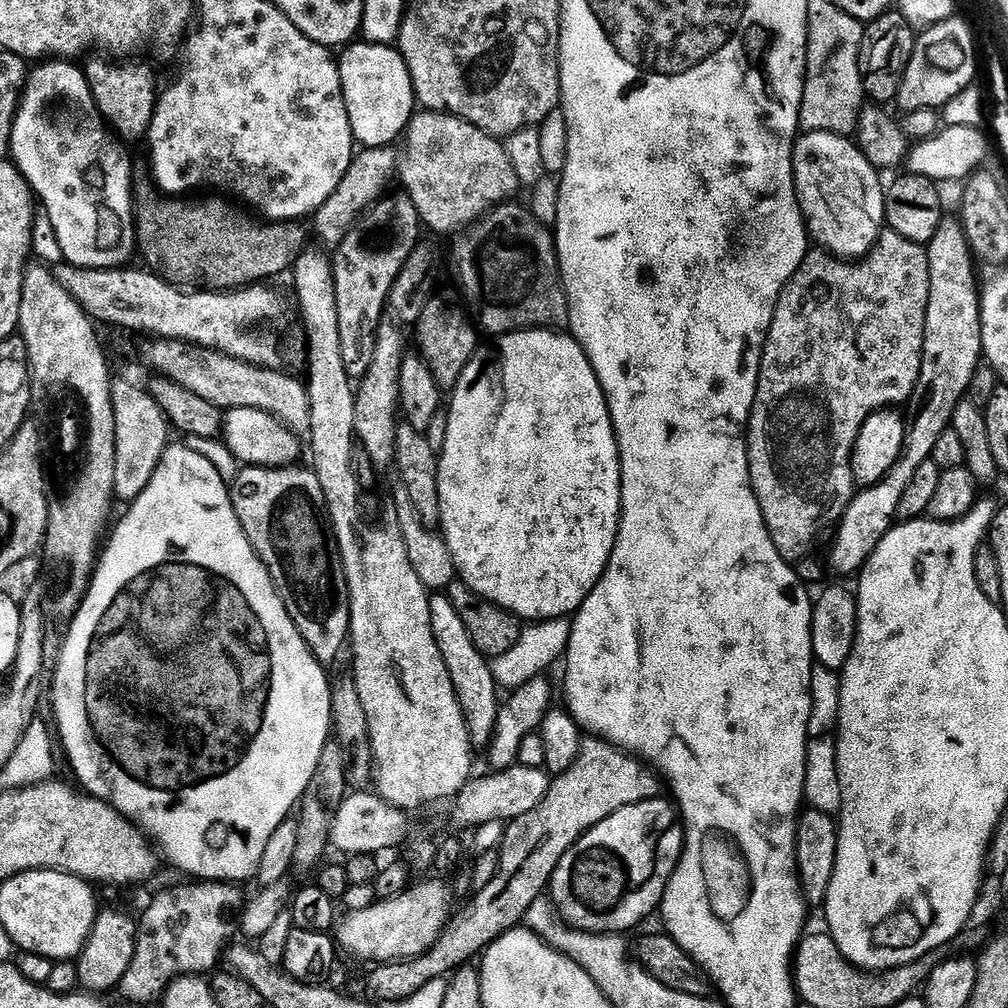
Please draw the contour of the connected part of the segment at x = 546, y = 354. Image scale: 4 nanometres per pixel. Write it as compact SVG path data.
M552 328L509 332L508 335L499 337L500 352L473 356L466 370L462 370L456 387L451 389L452 405L448 408L444 445L439 445L438 448L439 527L448 542L459 579L466 581L479 596L502 606L524 622L558 620L576 613L582 602L586 602L590 590L594 590L594 586L602 578L620 529L620 451L616 445L616 431L608 403L582 346L571 334L561 332Z

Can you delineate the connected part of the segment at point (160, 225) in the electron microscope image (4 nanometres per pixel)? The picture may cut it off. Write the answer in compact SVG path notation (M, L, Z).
M151 175L135 177L134 219L138 256L168 283L184 290L234 292L261 282L272 282L287 268L289 271L305 252L307 244L304 243L308 236L304 233L303 223L261 222L227 199L208 199L212 200L191 204L188 198L169 198L156 187Z

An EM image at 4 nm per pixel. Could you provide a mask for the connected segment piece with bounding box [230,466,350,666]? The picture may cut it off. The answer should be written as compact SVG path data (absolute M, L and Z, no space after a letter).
M244 466L239 469L236 481L231 481L230 491L232 494L232 505L236 511L236 517L240 519L240 524L244 528L244 533L248 535L248 540L252 544L252 549L260 557L260 561L266 566L266 570L271 574L272 581L276 583L276 589L280 592L282 602L290 614L290 618L295 622L296 628L302 634L308 649L316 655L316 659L325 666L331 666L340 656L340 651L345 651L350 640L350 594L348 593L348 579L344 573L344 555L342 544L336 540L336 531L332 529L332 518L328 515L328 503L326 494L322 490L322 482L318 482L315 472L311 467L287 466L282 468L254 468Z

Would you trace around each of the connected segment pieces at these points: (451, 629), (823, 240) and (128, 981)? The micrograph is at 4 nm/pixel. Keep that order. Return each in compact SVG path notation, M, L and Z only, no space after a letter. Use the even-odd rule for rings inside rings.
M436 594L430 599L430 626L434 638L438 642L438 650L446 662L446 670L450 674L450 682L454 682L454 690L458 702L462 706L462 714L466 718L468 733L477 749L487 749L492 732L496 728L496 716L500 712L501 697L496 697L498 685L489 657L484 656L474 646L470 634L466 630L466 622L458 618L458 610L450 602L446 594Z
M804 132L797 135L796 144L792 148L792 173L796 183L796 201L800 203L800 213L804 215L804 222L808 225L808 235L813 241L816 240L823 251L837 258L863 258L876 247L882 229L885 227L885 185L880 185L881 173L874 167L863 154L863 150L857 147L855 143L847 136L839 136L833 132Z
M188 882L192 884L184 884L181 888L172 888L169 892L160 892L148 904L148 909L144 913L139 913L138 923L136 925L136 949L134 950L134 962L130 962L130 970L126 970L126 974L122 978L119 986L121 993L125 992L130 999L138 1004L148 1004L151 1000L159 1001L163 997L164 992L168 988L170 982L178 976L195 976L197 974L208 974L217 967L216 963L221 963L222 957L226 952L226 945L229 943L228 935L234 932L234 921L238 916L238 909L242 904L242 895L235 883L232 882Z

